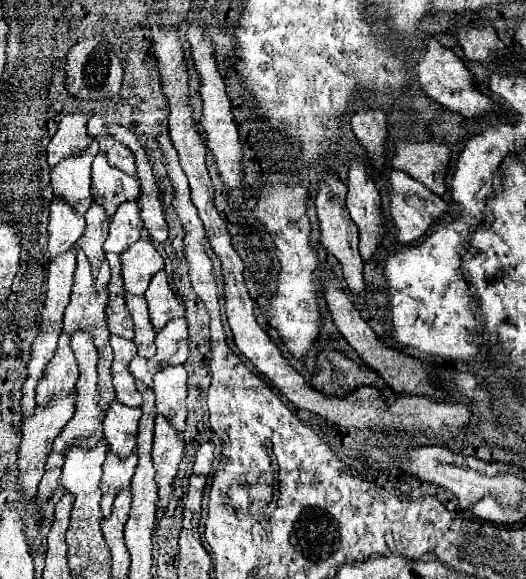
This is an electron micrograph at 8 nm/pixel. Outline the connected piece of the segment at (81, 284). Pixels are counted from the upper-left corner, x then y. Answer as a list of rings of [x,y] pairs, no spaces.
[[[77,251],[77,271],[75,271],[75,279],[73,279],[73,293],[71,293],[71,301],[65,309],[65,333],[73,335],[73,329],[89,329],[89,333],[93,333],[93,345],[97,345],[99,351],[99,361],[97,361],[97,373],[99,373],[99,381],[101,381],[101,407],[109,409],[111,401],[115,399],[115,389],[111,385],[111,361],[113,361],[113,351],[109,345],[109,329],[105,323],[105,307],[107,307],[107,291],[97,293],[93,287],[93,275],[91,275],[91,267],[89,261],[85,257],[83,251]]]

